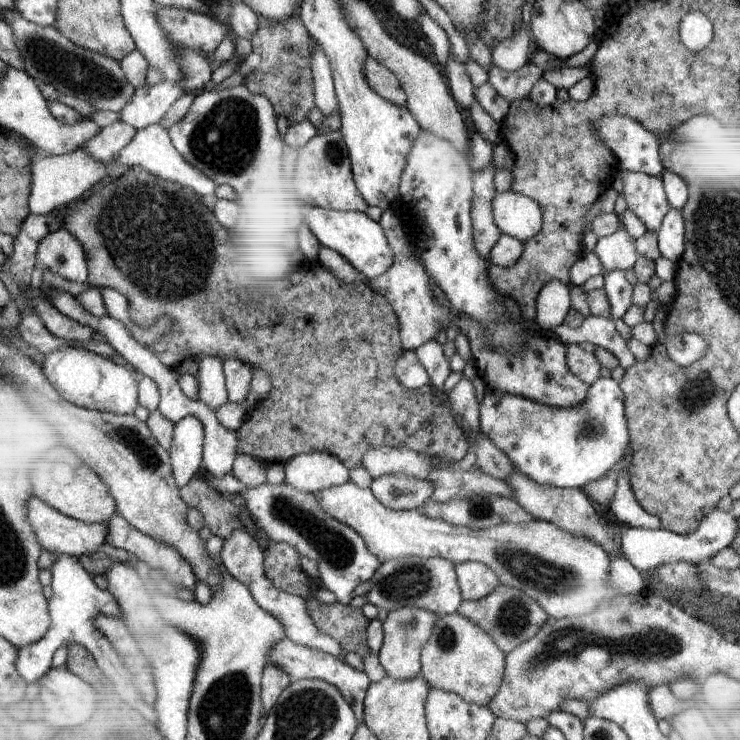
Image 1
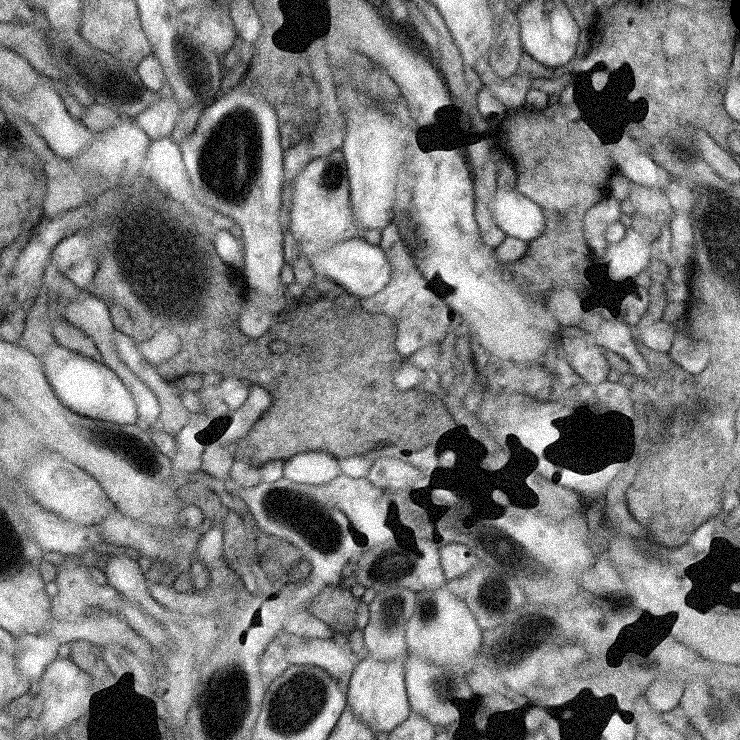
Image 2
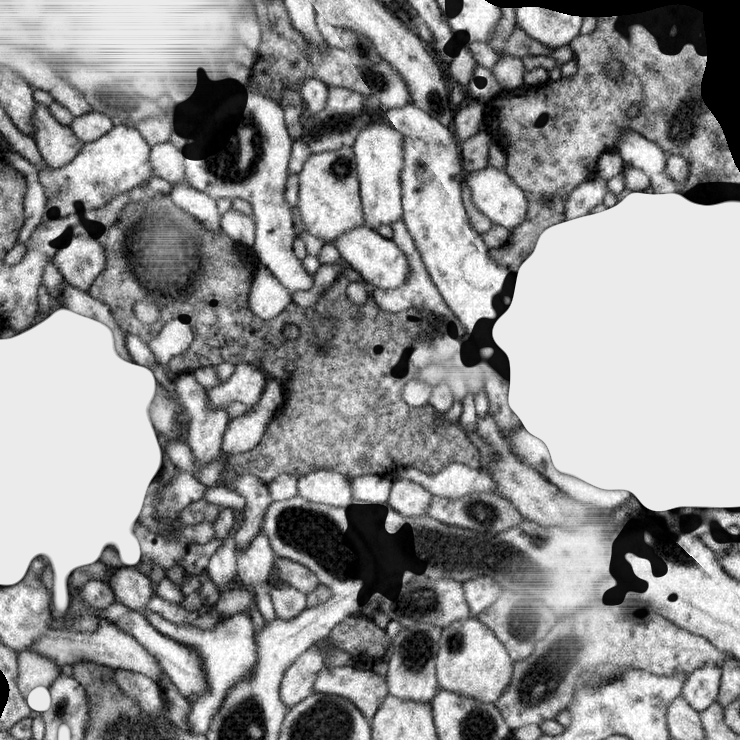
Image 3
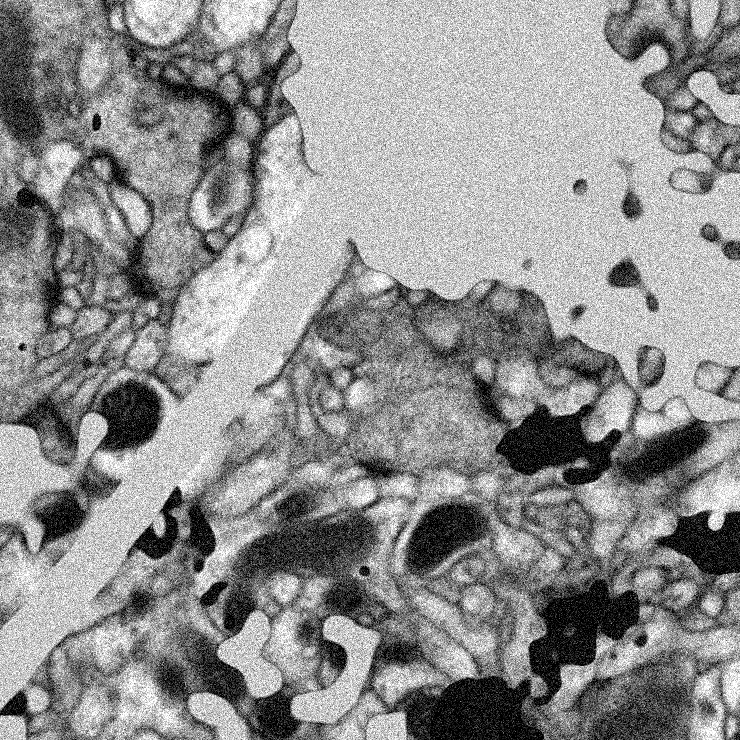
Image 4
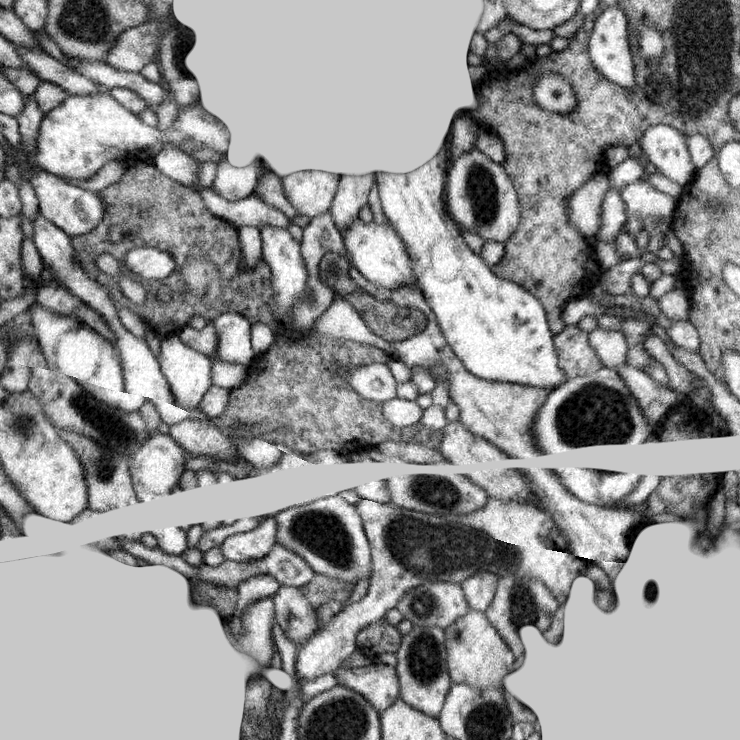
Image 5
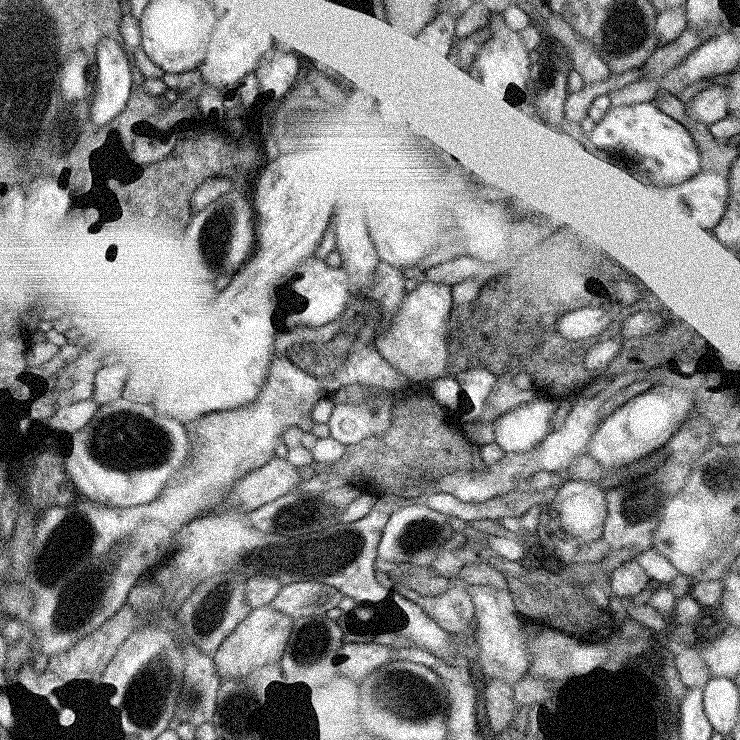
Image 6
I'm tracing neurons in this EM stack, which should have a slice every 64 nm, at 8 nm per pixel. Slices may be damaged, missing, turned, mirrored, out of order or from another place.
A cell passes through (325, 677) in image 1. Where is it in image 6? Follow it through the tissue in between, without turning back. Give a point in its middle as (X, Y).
(359, 658)

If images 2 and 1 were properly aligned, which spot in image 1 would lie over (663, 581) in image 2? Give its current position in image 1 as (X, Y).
(679, 568)

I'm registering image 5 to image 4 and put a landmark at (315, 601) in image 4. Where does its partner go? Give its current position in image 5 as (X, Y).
(451, 608)

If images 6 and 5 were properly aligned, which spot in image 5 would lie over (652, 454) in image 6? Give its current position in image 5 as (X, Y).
(90, 401)

